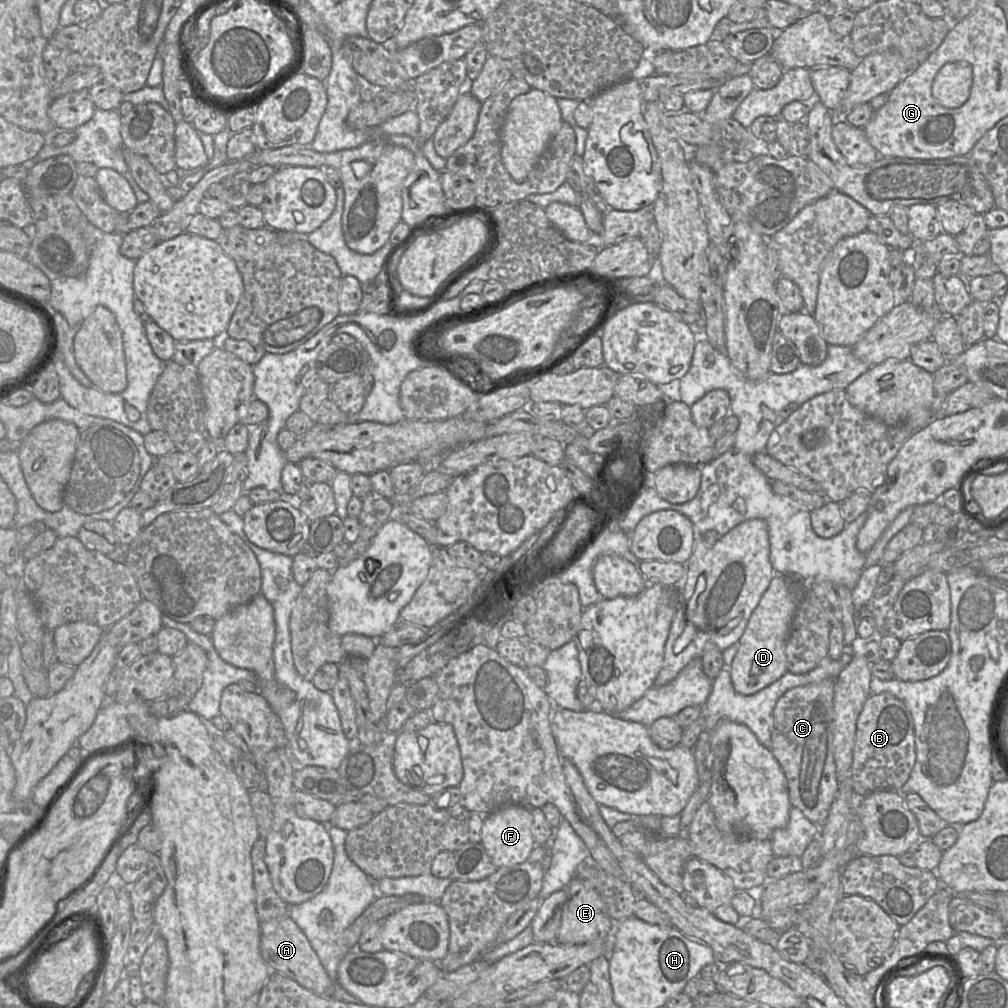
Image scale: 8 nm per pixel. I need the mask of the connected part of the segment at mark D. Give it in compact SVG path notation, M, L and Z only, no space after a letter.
M775 574L753 610L746 628L738 641L738 651L729 666L734 690L741 695L753 695L778 680L786 668L786 643L792 621L805 588L811 580Z

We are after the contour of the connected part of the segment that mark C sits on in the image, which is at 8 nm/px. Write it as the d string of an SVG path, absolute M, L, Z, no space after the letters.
M825 679L786 691L773 709L770 751L787 780L790 804L813 824L821 826L838 788L833 758L832 720L834 679Z

